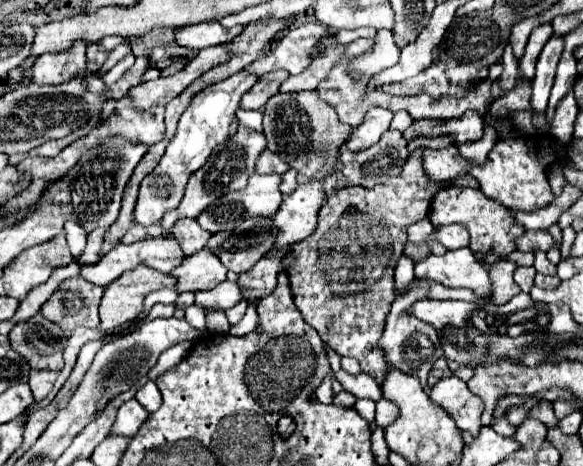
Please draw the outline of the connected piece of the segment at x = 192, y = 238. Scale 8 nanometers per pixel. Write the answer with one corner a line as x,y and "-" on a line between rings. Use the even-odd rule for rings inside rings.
181,219
173,225
171,235
177,239
177,243
181,245
181,251
185,253
185,257
201,251
205,247
205,243
209,241
209,231
201,229
201,225
195,219

